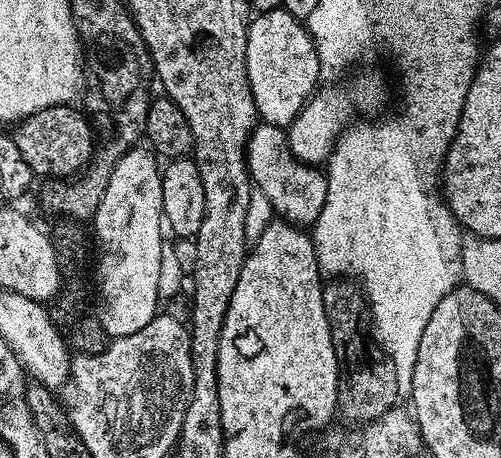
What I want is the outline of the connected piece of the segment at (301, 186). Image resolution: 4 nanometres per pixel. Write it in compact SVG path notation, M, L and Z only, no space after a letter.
M268 123L256 126L247 144L247 170L251 172L252 184L265 193L282 222L294 223L300 229L314 225L325 205L327 177L318 166L303 163L292 155L284 128Z

